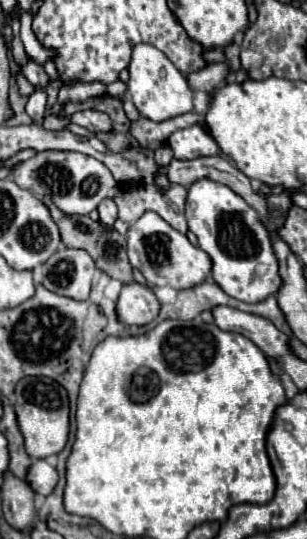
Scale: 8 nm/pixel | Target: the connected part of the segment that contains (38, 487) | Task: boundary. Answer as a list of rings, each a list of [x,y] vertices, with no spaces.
[[[37,459],[27,469],[27,483],[39,495],[49,495],[57,483],[57,471],[45,459]]]

